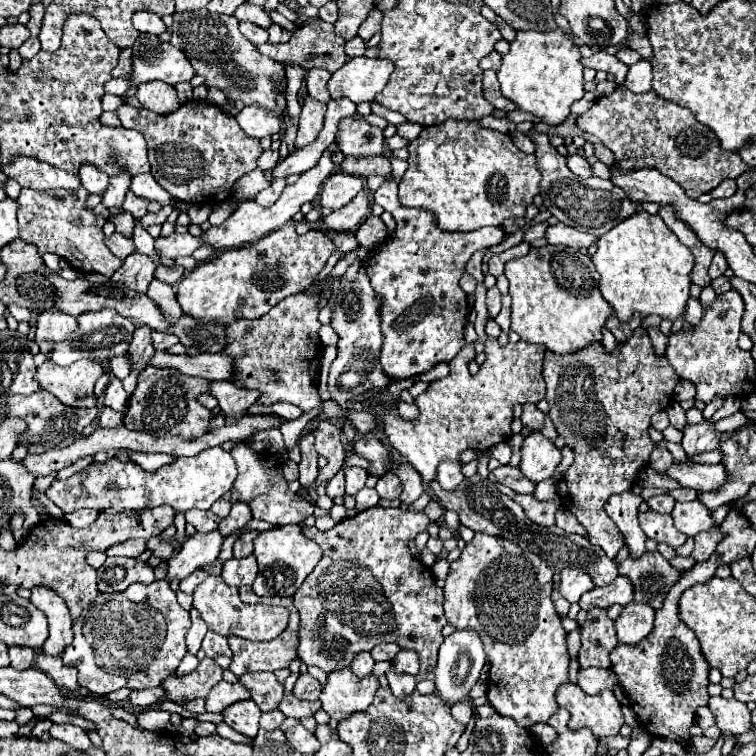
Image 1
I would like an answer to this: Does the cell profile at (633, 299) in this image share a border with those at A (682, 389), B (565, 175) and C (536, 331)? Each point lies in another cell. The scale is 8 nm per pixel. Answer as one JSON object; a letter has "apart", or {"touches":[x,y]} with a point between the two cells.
{"A":"apart","B":{"touches":[618,222]},"C":{"touches":[597,285]}}

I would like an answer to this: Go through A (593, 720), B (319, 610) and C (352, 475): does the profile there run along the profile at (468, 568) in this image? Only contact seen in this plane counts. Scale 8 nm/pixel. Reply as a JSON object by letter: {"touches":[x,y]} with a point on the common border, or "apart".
{"A":{"touches":[556,692]},"B":{"touches":[443,607]},"C":"apart"}

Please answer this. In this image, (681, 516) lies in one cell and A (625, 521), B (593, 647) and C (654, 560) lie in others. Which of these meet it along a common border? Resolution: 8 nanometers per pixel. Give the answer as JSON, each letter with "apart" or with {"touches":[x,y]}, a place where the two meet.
{"A":"apart","B":"apart","C":"apart"}

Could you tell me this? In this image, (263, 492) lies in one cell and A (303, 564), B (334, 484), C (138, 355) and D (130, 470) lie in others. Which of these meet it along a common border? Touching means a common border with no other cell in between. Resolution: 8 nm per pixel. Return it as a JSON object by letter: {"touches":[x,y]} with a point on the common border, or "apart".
{"A":{"touches":[287,524]},"B":"apart","C":"apart","D":{"touches":[236,470]}}

